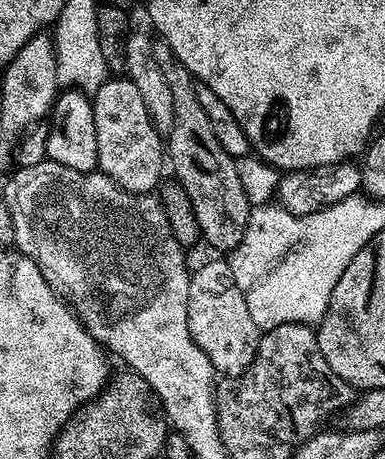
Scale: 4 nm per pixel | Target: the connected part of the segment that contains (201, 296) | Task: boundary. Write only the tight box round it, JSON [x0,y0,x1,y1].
[189,260,261,379]

